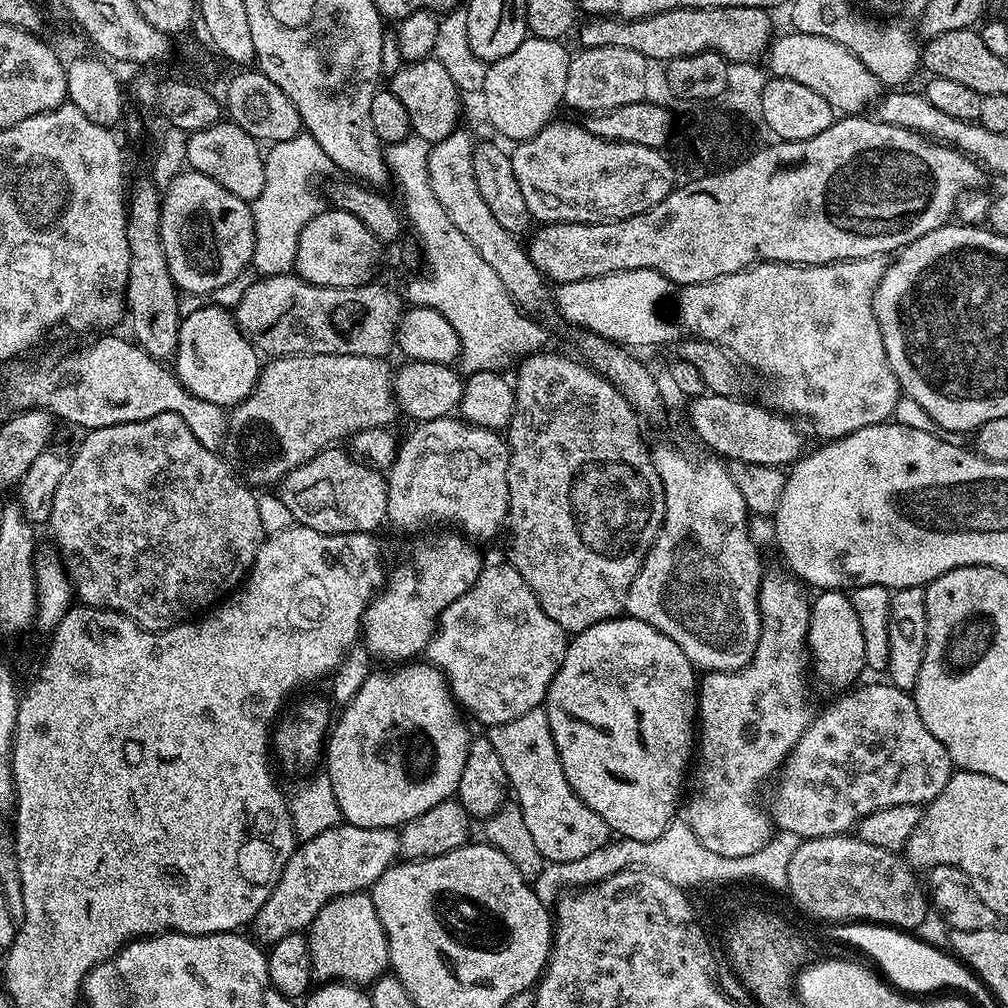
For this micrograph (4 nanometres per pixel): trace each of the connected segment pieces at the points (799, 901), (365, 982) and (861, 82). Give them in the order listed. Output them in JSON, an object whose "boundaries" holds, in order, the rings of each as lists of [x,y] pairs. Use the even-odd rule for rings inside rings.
{"boundaries":[[[[838,834],[832,836],[823,836],[820,839],[804,840],[799,848],[792,854],[788,868],[784,873],[784,876],[792,880],[792,890],[794,890],[794,897],[791,901],[804,910],[806,913],[820,919],[820,920],[832,920],[834,924],[840,924],[843,922],[864,922],[870,921],[871,923],[879,925],[887,925],[889,927],[899,928],[901,931],[912,932],[920,927],[926,920],[928,912],[930,913],[930,902],[923,888],[917,878],[914,876],[915,871],[897,854],[886,850],[884,847],[873,846],[861,840],[858,836],[852,834]]],[[[367,891],[342,894],[326,902],[307,928],[306,935],[312,975],[317,981],[368,986],[389,971],[386,930]]],[[[788,30],[785,36],[777,35],[768,45],[767,60],[768,68],[772,71],[769,73],[775,79],[798,82],[814,90],[814,94],[826,98],[832,109],[840,114],[867,113],[882,96],[880,79],[866,70],[855,54],[846,46],[818,34]]]]}

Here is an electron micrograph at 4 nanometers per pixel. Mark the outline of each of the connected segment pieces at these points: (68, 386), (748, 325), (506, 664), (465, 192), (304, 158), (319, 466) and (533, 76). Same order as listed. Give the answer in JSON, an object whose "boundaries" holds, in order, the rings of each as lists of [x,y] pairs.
{"boundaries":[[[[104,334],[101,340],[93,342],[89,348],[81,352],[72,352],[61,360],[48,360],[45,364],[30,364],[24,366],[17,363],[8,372],[9,380],[4,384],[4,396],[12,410],[27,410],[30,408],[42,408],[45,412],[51,412],[57,421],[69,420],[77,424],[83,430],[105,428],[106,426],[118,426],[122,422],[142,422],[146,418],[154,418],[158,414],[173,412],[190,426],[194,438],[202,442],[202,446],[216,450],[222,444],[222,437],[227,433],[228,422],[226,412],[221,405],[214,402],[206,402],[206,398],[198,398],[190,394],[180,384],[175,371],[171,367],[153,359],[146,350],[131,339],[123,340],[116,334]]],[[[867,256],[857,260],[835,260],[833,264],[774,264],[765,262],[744,268],[741,272],[726,274],[717,280],[702,282],[701,284],[686,284],[679,289],[680,297],[676,304],[680,307],[678,320],[685,329],[693,328],[695,335],[702,340],[709,340],[721,344],[724,349],[732,353],[736,359],[752,369],[753,373],[765,376],[772,383],[771,407],[775,411],[789,417],[801,416],[804,420],[813,420],[812,428],[818,435],[824,436],[825,441],[840,440],[849,436],[854,430],[862,430],[866,426],[883,424],[893,419],[896,404],[902,395],[900,383],[886,358],[886,346],[882,342],[882,330],[878,326],[876,311],[872,299],[876,297],[876,288],[880,285],[881,278],[889,266],[889,261],[884,256]]],[[[488,562],[474,586],[446,606],[427,646],[426,660],[443,673],[453,699],[492,727],[543,705],[568,642],[564,628],[542,610],[522,574],[511,563]]],[[[463,130],[454,131],[433,144],[428,159],[430,186],[438,197],[438,202],[442,202],[442,210],[446,210],[450,222],[454,222],[454,226],[458,226],[458,231],[468,239],[470,246],[474,246],[474,250],[482,254],[486,266],[490,266],[490,270],[498,274],[502,286],[506,286],[517,308],[529,314],[540,314],[536,312],[542,311],[548,304],[548,292],[544,289],[545,277],[540,275],[529,258],[527,247],[523,243],[519,244],[516,241],[519,239],[506,231],[498,223],[498,218],[494,218],[494,214],[490,214],[490,209],[478,190],[478,182],[474,182],[473,147],[474,139]]],[[[301,130],[294,138],[278,142],[267,149],[264,157],[266,182],[262,194],[251,201],[254,218],[254,254],[251,267],[257,268],[260,276],[286,276],[296,267],[296,240],[300,232],[315,216],[325,211],[326,200],[320,197],[316,183],[320,176],[333,171],[330,158],[314,142],[310,133]]],[[[329,446],[290,470],[280,481],[280,501],[286,510],[290,510],[297,525],[326,534],[375,533],[376,527],[388,520],[388,481],[385,473],[345,452],[340,446]]],[[[526,38],[514,54],[506,54],[506,58],[494,60],[488,64],[486,82],[482,89],[484,96],[484,112],[492,123],[496,132],[501,132],[511,142],[530,140],[538,135],[547,125],[553,123],[556,107],[564,104],[564,91],[566,90],[566,74],[568,73],[568,61],[570,52],[564,49],[565,45],[559,40],[537,40]]]]}

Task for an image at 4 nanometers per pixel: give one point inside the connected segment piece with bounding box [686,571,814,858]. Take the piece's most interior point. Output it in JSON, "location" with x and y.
{"location":[749,721]}

